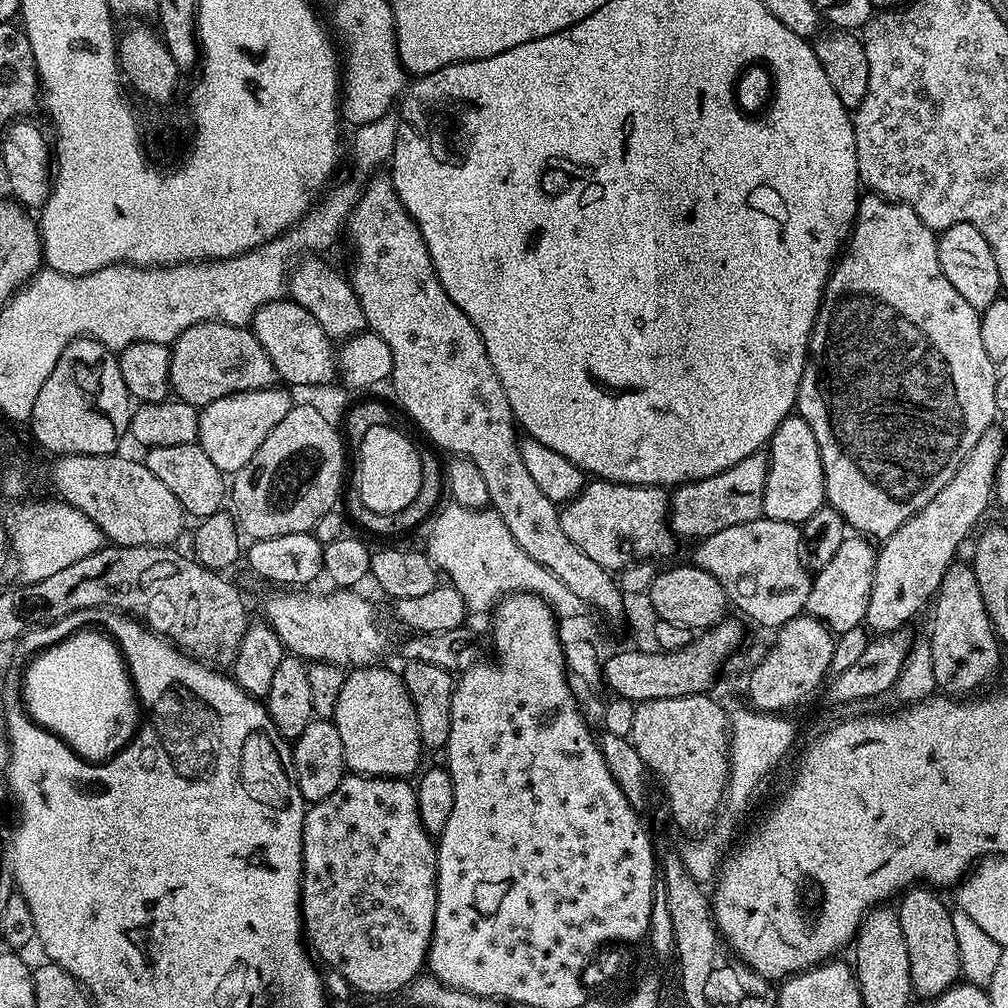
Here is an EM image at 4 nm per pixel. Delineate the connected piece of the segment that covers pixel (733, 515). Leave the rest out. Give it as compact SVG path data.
M761 450L742 458L742 462L730 466L730 470L722 470L722 474L679 485L671 493L668 506L668 523L673 533L680 538L703 538L718 534L718 530L726 530L726 526L738 526L742 522L761 519L764 516L767 473L768 453Z

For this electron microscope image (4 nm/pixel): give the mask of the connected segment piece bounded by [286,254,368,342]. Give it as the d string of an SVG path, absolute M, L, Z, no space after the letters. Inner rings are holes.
M309 255L291 269L286 292L295 304L314 317L314 322L318 322L318 326L322 326L324 333L333 341L343 342L368 328L351 283L345 277L343 280L319 255Z

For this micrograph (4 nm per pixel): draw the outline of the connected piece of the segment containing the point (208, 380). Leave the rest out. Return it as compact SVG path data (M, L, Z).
M202 322L190 326L177 340L170 345L170 374L168 383L171 391L179 399L190 403L197 409L206 407L210 402L218 402L218 398L226 398L230 394L249 392L271 388L277 383L278 377L270 358L258 338L248 326L230 326L222 322Z

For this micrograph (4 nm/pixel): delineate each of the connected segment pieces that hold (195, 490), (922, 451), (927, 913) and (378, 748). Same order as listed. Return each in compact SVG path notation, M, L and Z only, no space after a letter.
M199 443L148 448L142 459L150 474L154 474L154 478L158 478L158 482L162 482L162 486L166 486L166 490L170 490L174 498L178 498L189 517L203 518L225 507L225 473L220 472L218 466L214 466L214 462L210 462L206 450L202 450Z
M864 194L856 208L856 221L852 223L851 233L846 241L842 255L835 261L828 287L824 290L824 299L812 327L812 337L808 343L808 361L802 374L800 389L796 395L798 414L814 430L818 438L818 450L822 454L824 471L824 495L827 503L838 514L842 514L845 525L873 541L883 542L894 534L903 523L921 511L939 491L958 472L962 462L971 454L975 443L988 428L993 427L998 413L994 406L994 386L998 375L997 365L982 347L980 312L950 286L950 278L942 274L938 262L938 236L933 229L927 228L910 210L910 206L897 204L895 200L885 200L875 194Z
M913 886L899 897L898 915L902 926L902 938L906 938L906 954L910 954L910 982L913 993L925 1001L933 1000L955 985L961 979L958 941L954 936L954 927L951 922L952 912L944 905L939 891L928 886Z
M365 666L345 675L342 692L338 694L334 723L342 738L345 765L353 773L408 778L412 771L415 773L421 767L418 718L403 675L380 667Z

